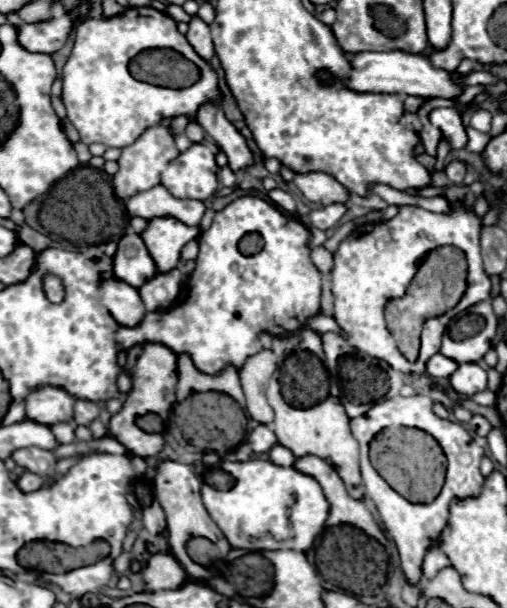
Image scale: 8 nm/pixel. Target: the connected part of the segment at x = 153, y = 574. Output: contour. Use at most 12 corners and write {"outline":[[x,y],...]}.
{"outline":[[173,554],[151,556],[147,590],[179,588],[187,574]]}

